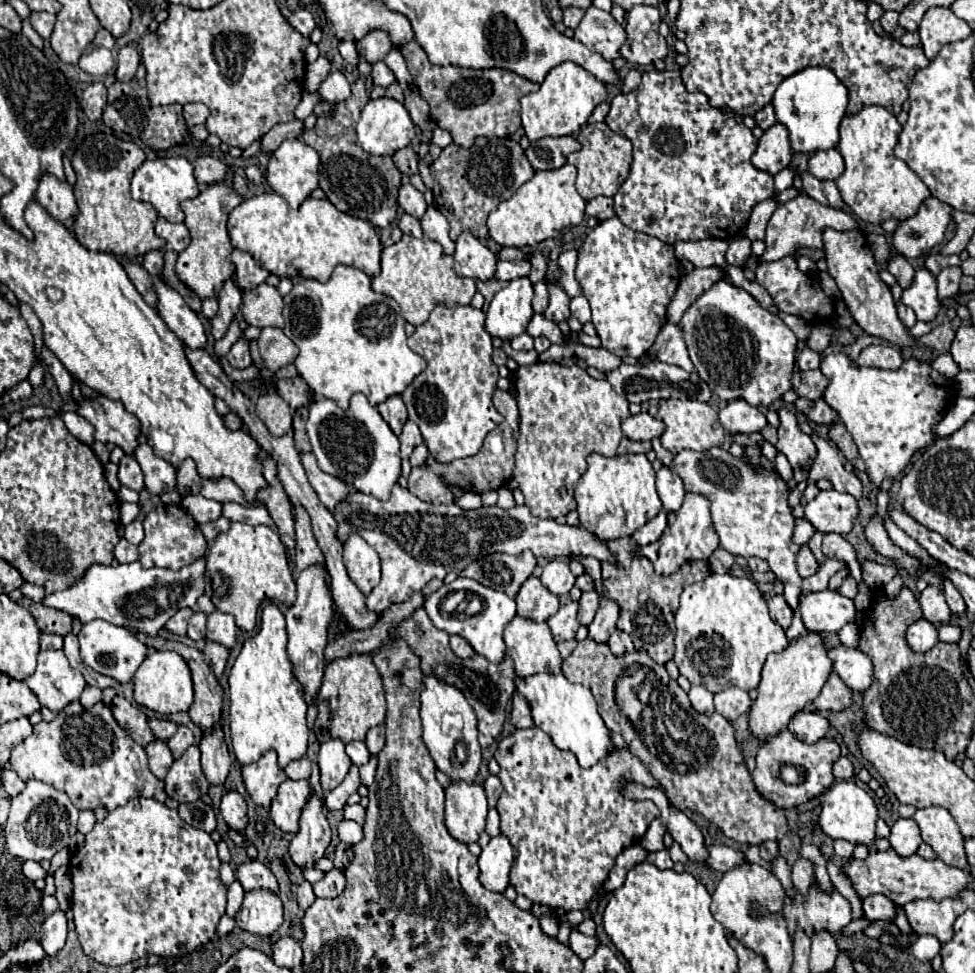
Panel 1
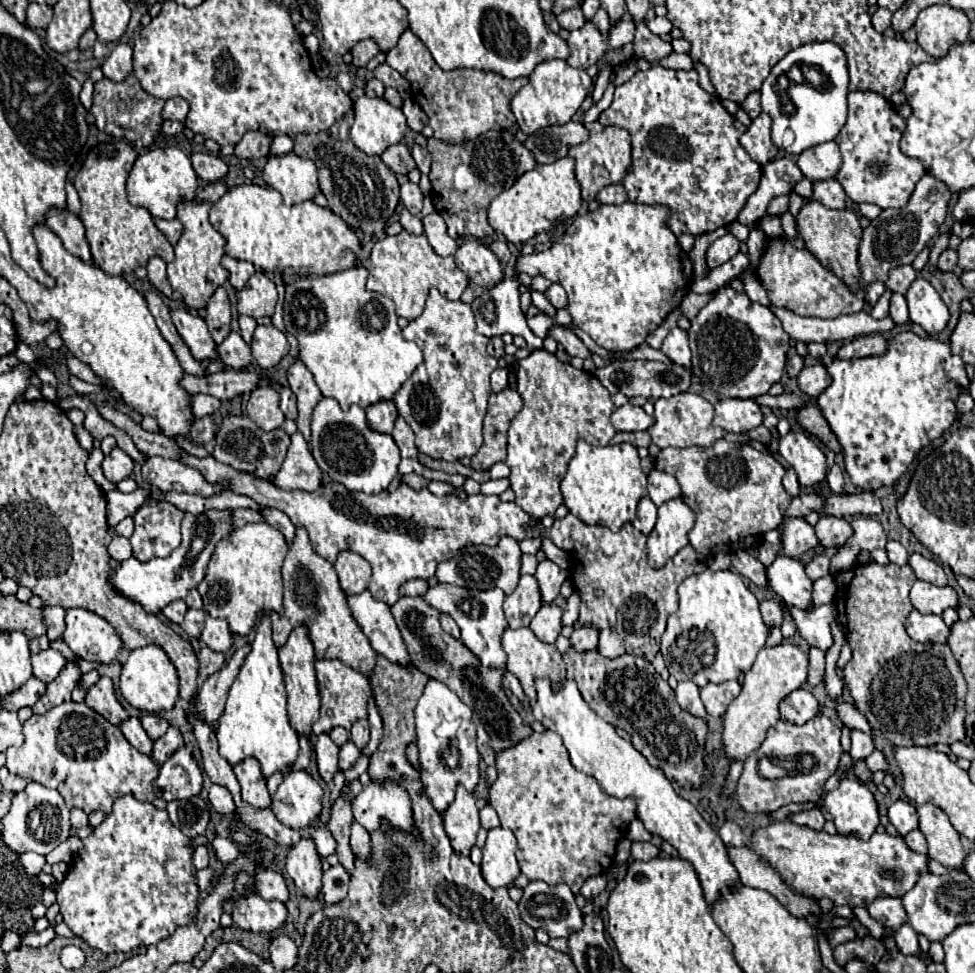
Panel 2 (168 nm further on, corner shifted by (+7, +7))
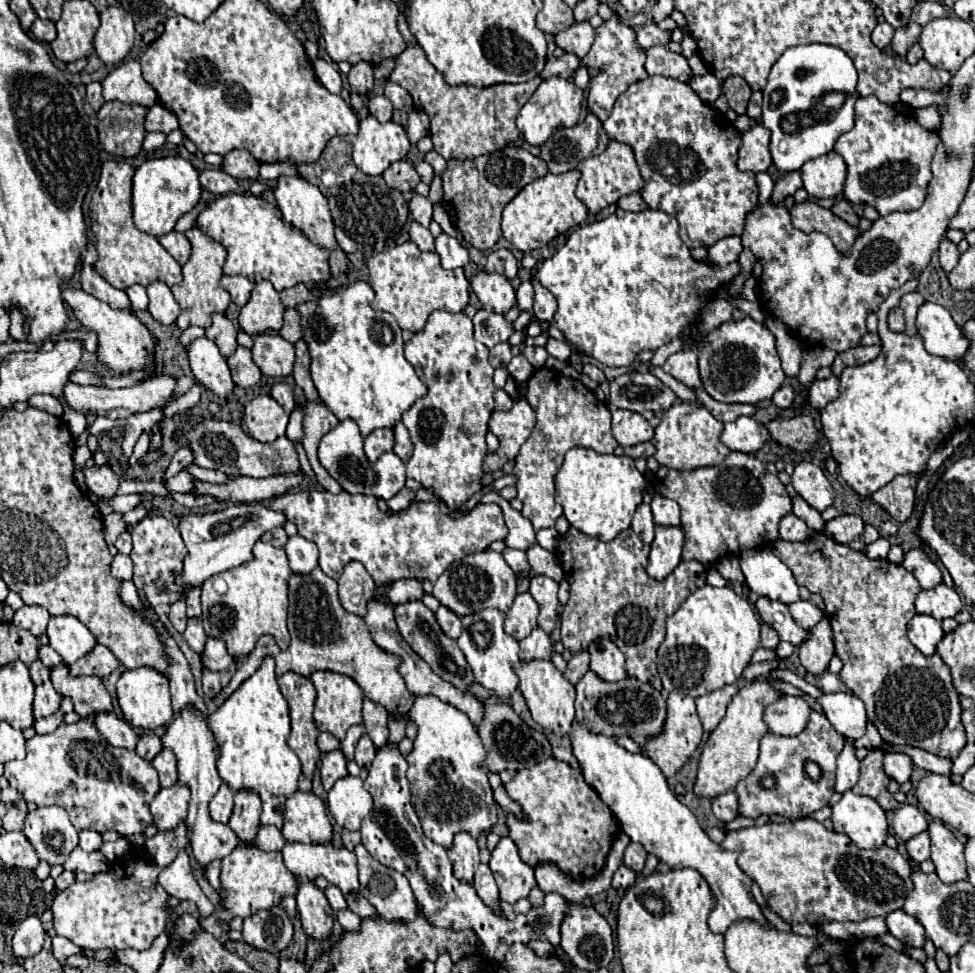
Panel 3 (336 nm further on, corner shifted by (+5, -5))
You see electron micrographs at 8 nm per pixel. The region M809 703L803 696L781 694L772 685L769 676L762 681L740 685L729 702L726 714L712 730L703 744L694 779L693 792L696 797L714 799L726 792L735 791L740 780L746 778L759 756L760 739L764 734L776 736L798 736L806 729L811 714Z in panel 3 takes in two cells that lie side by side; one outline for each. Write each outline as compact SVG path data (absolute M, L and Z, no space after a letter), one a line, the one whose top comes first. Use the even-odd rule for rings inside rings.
M764 676L762 681L751 684L744 682L740 685L738 692L729 702L722 721L703 744L693 784L696 797L714 799L726 792L735 791L738 782L752 772L759 756L760 739L768 733L763 712L766 706L778 700L779 696L781 692L773 687L769 676Z
M781 694L763 712L768 733L776 736L798 736L808 725L811 714L808 704L803 696Z

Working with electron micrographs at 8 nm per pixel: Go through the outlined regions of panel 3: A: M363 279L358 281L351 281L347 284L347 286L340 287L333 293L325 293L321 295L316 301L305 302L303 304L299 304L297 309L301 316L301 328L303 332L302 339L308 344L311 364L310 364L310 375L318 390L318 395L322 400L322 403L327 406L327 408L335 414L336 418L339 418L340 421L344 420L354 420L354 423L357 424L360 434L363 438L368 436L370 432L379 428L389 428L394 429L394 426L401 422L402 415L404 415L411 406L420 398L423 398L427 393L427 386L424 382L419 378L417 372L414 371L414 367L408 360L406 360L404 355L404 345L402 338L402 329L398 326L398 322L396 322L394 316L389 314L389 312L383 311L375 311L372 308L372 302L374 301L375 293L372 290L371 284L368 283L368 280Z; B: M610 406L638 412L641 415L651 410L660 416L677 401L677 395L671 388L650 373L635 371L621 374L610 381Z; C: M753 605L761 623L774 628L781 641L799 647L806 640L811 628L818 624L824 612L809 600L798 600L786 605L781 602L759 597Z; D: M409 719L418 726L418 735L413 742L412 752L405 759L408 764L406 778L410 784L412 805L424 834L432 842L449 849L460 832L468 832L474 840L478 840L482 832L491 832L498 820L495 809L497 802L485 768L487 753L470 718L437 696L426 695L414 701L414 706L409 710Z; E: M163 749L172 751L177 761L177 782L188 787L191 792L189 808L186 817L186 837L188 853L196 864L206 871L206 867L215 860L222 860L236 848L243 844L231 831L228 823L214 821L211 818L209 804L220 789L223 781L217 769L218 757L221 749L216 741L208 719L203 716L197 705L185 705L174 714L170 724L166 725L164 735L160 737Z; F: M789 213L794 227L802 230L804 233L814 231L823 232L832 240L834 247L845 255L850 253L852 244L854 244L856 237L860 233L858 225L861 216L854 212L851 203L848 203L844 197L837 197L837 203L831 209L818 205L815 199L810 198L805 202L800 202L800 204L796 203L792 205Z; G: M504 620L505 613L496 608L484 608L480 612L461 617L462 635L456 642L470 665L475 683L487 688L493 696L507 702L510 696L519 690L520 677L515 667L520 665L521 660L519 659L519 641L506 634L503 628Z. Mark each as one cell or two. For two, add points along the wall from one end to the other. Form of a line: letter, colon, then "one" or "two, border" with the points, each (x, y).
A: one
B: one
C: two, border (788, 605), (787, 610), (791, 617), (803, 629), (808, 631)
D: one
E: one
F: two, border (831, 208), (834, 213), (857, 228)
G: one

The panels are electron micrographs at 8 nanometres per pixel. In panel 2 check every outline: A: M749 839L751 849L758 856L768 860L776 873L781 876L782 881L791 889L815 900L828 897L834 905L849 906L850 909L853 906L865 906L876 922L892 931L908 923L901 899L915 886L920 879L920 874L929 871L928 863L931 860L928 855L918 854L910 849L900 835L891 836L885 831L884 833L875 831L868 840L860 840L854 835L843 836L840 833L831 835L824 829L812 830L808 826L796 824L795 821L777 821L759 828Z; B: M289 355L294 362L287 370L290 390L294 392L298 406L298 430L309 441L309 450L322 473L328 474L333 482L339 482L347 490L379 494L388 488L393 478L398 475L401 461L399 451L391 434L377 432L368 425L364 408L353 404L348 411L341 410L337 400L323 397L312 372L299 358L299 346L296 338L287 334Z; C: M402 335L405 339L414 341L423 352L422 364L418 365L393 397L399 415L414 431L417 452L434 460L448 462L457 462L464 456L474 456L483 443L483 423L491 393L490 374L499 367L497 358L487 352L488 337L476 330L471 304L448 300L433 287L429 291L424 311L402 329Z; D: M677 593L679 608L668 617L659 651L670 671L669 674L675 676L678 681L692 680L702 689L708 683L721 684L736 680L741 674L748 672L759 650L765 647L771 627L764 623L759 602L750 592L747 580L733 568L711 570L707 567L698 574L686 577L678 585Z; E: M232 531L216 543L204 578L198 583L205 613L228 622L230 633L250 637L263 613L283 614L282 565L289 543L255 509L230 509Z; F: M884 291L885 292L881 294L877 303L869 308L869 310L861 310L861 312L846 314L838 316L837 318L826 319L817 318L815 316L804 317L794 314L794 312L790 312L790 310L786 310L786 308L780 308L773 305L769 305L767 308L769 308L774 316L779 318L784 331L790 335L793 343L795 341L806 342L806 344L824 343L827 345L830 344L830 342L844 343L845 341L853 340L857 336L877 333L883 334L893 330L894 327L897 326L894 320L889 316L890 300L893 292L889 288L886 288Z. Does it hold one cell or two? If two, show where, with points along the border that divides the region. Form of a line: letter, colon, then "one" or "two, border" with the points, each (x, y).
A: two, border (900, 899), (897, 896), (878, 896), (867, 906)
B: two, border (323, 397), (311, 409), (309, 441)
C: one
D: one
E: two, border (262, 521), (252, 521), (239, 527), (233, 527)
F: two, border (869, 310), (868, 312), (877, 319), (888, 315)

